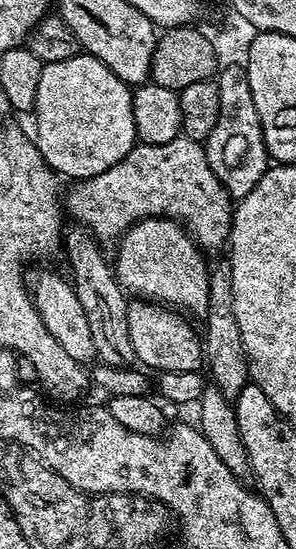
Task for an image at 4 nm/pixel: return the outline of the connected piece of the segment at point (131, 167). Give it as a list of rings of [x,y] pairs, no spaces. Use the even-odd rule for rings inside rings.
[[[183,135],[161,145],[138,143],[122,160],[114,163],[114,167],[102,171],[102,175],[85,177],[73,185],[76,186],[68,193],[68,209],[76,220],[73,222],[79,223],[93,237],[104,243],[112,240],[115,242],[124,236],[130,226],[146,220],[147,217],[168,217],[172,221],[179,221],[204,251],[225,248],[228,234],[232,231],[233,198],[224,190],[214,171],[210,171],[203,144]]]

